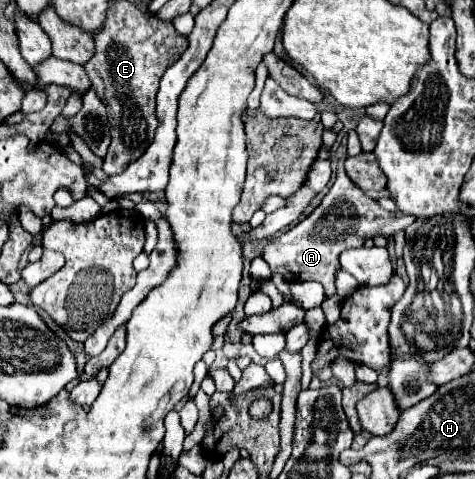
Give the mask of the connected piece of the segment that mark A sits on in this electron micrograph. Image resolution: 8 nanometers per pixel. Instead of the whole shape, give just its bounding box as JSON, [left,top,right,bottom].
[261,158,415,295]

